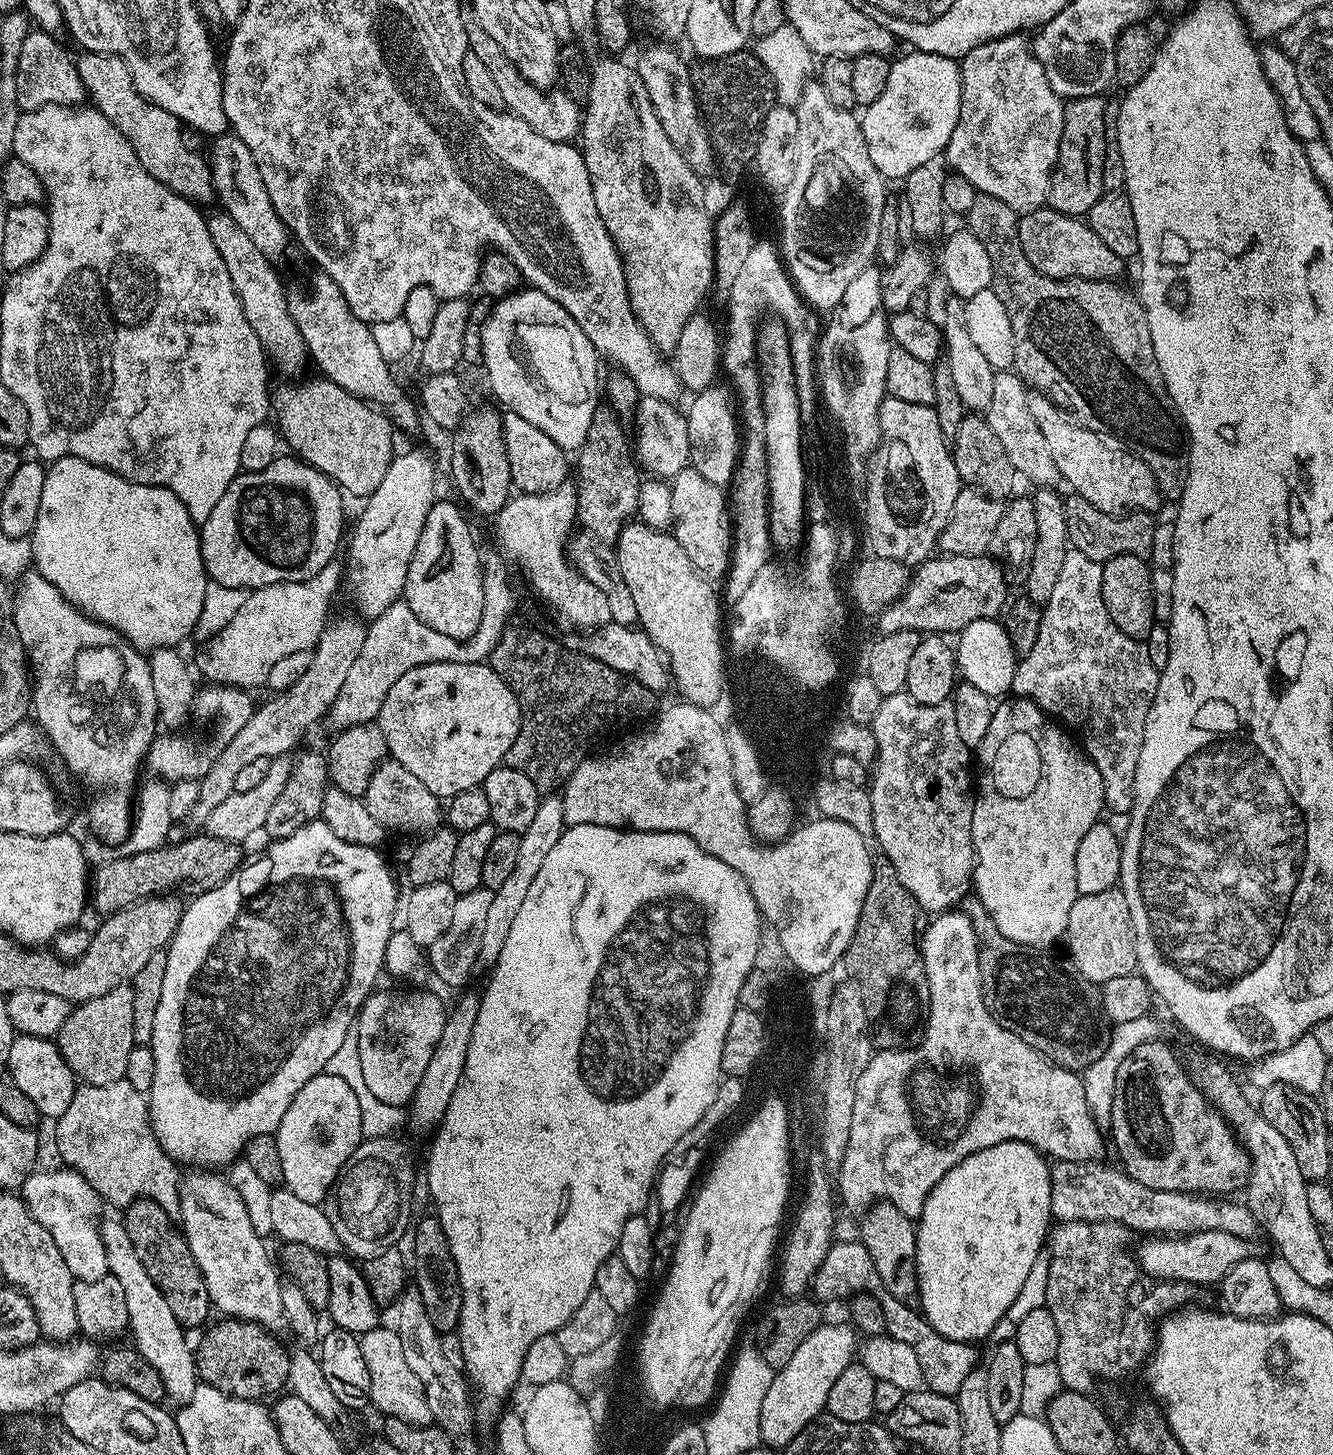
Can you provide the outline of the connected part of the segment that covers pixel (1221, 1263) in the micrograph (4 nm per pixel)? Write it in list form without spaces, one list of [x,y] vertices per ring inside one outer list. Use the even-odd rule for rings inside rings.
[[[1222,1230],[1180,1234],[1175,1238],[1148,1238],[1140,1248],[1138,1263],[1141,1272],[1153,1280],[1171,1280],[1189,1286],[1219,1285],[1220,1279],[1238,1262],[1253,1255],[1253,1241],[1243,1240]]]

